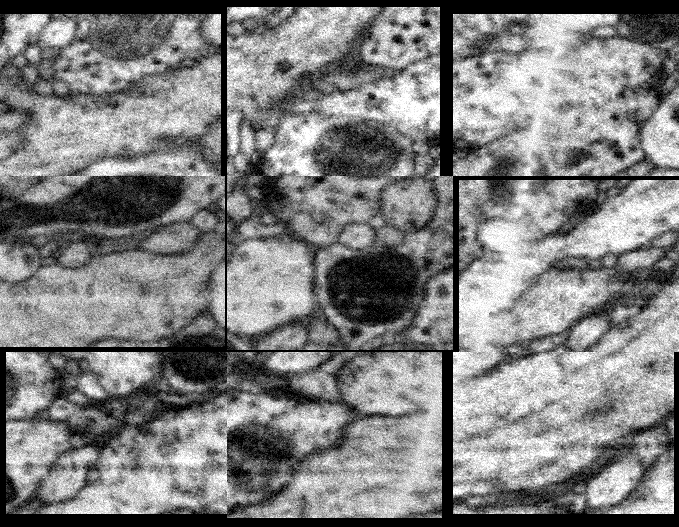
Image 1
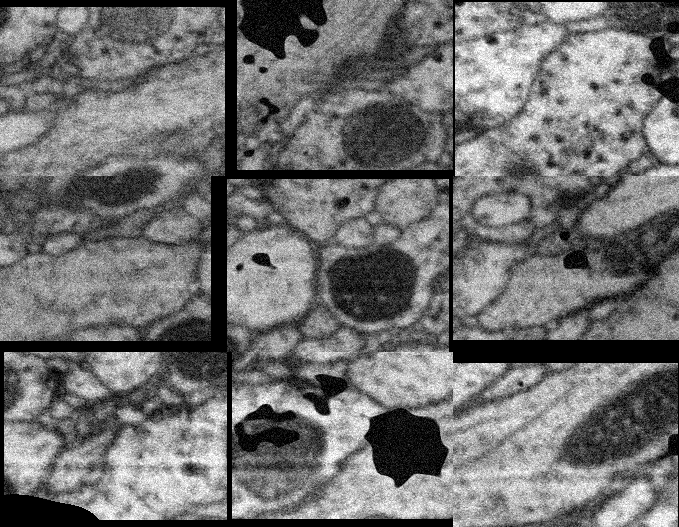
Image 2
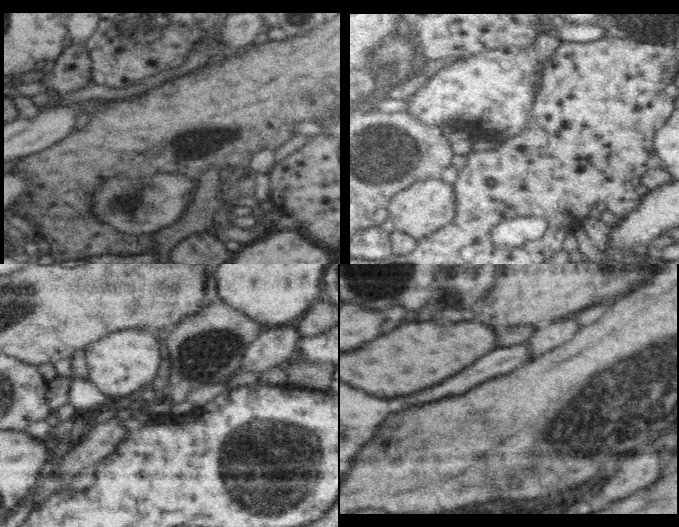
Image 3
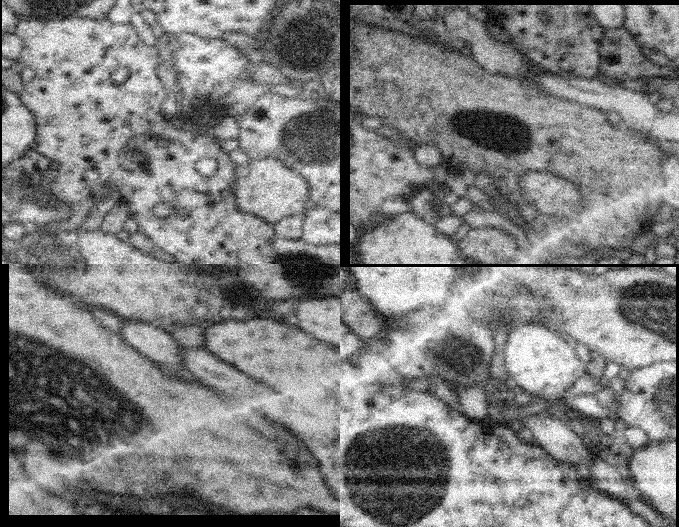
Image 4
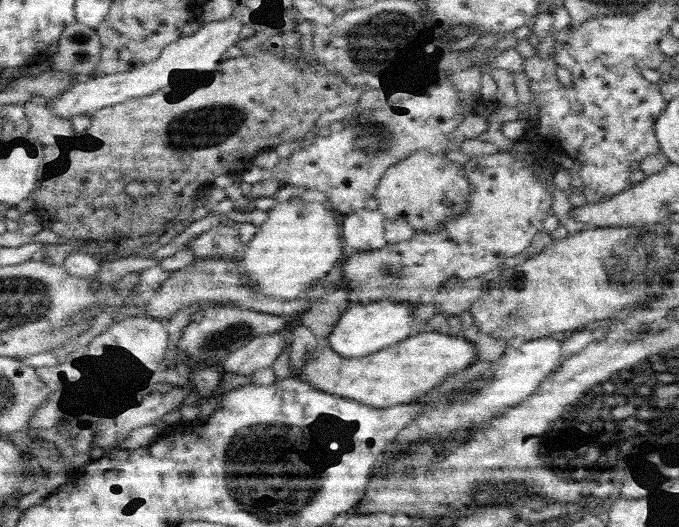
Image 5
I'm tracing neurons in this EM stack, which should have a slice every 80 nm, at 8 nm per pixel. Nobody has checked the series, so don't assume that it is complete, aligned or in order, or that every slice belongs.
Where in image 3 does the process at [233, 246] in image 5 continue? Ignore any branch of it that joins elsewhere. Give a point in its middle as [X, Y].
[200, 254]

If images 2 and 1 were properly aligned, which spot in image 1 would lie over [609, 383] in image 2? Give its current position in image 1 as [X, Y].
[607, 352]

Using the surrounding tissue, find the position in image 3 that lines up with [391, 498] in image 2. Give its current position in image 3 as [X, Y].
[384, 493]

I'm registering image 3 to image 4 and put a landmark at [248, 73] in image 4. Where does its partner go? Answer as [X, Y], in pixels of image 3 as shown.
[447, 89]

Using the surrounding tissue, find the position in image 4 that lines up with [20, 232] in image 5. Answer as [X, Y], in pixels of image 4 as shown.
[662, 239]

